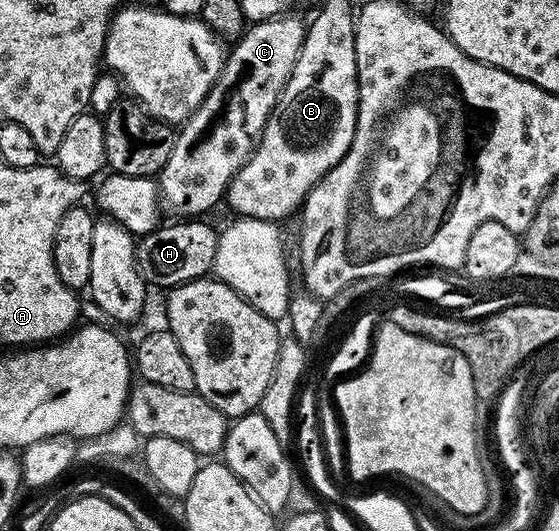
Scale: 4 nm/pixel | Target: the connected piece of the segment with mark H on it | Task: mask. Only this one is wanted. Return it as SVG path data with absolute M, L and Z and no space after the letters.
M183 219L181 223L158 226L136 242L137 267L150 286L176 288L183 282L195 281L212 272L219 233L203 219Z

